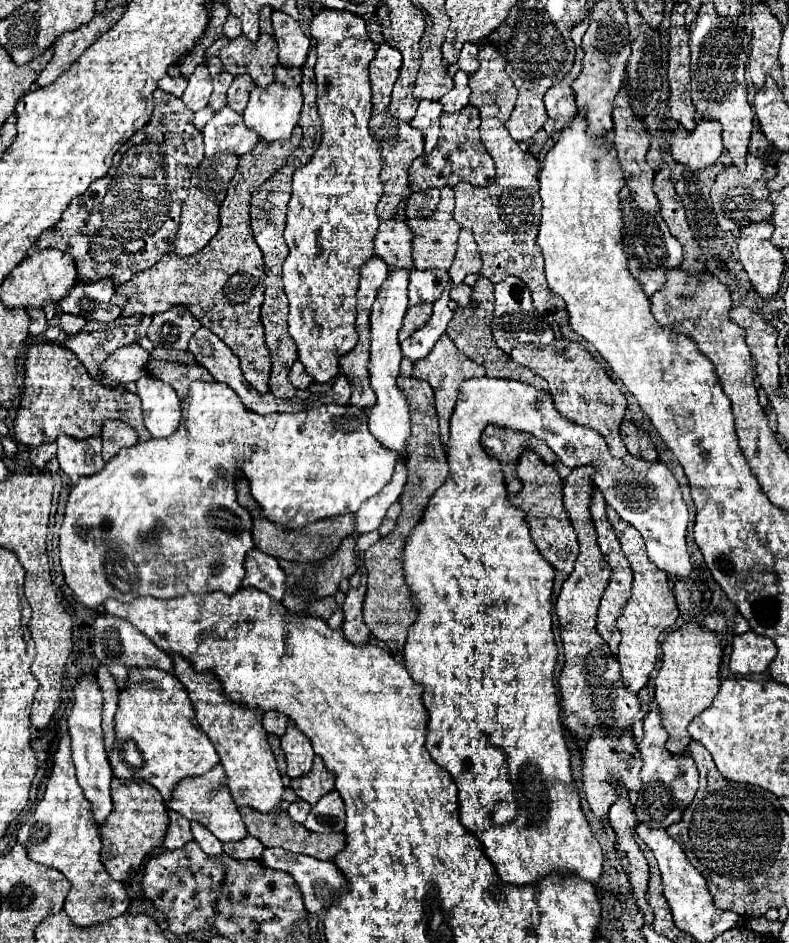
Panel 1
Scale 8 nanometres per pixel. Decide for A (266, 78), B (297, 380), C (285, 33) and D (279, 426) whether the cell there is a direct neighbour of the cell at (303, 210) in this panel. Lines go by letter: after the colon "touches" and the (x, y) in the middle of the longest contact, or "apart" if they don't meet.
A: apart
B: touches (305, 369)
C: touches (310, 37)
D: touches (357, 407)

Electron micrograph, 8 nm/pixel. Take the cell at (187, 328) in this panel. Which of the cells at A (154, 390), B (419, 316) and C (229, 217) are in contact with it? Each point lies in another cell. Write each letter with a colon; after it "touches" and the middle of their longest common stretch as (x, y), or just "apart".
A: apart
B: apart
C: touches (186, 307)

